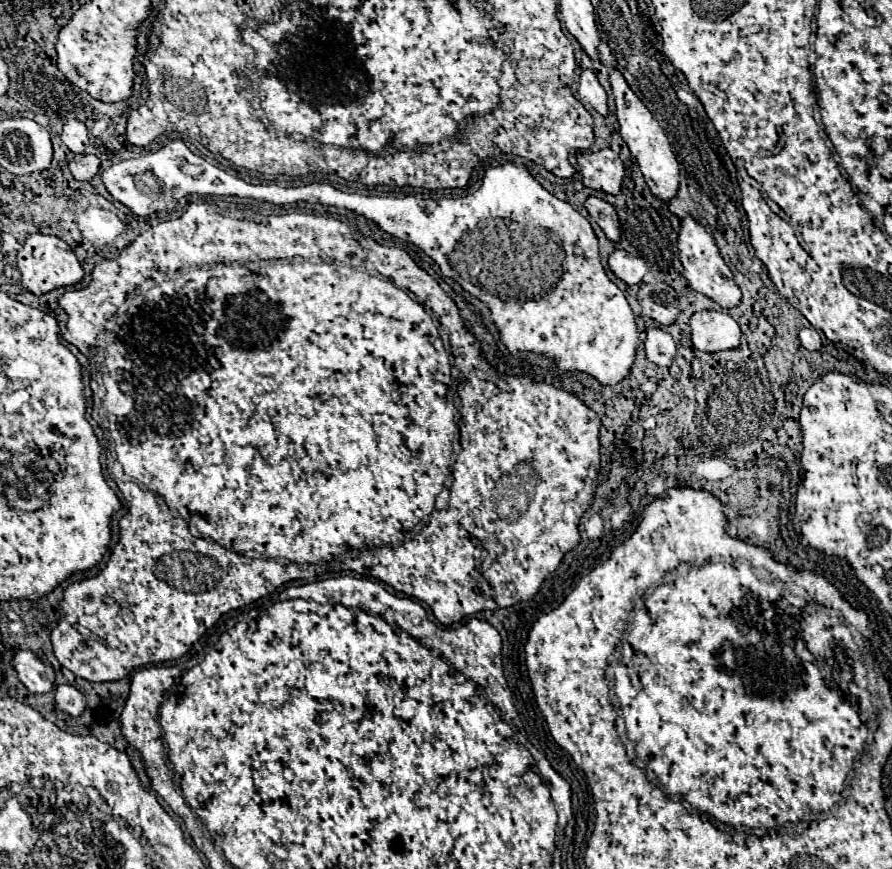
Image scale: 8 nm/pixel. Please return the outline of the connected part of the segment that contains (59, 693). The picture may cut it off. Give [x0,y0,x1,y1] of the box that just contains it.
[55,685,85,717]

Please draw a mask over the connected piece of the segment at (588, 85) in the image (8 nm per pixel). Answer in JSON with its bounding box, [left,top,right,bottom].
[577,71,607,115]

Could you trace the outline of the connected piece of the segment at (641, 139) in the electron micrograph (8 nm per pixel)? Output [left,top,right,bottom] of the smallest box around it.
[609,69,679,201]

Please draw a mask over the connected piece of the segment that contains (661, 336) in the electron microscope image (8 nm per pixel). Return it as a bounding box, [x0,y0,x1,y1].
[645,327,677,367]

